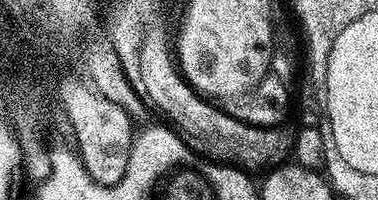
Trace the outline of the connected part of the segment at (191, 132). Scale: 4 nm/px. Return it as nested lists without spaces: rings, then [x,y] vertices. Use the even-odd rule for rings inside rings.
[[[159,48],[159,52],[145,49],[138,55],[137,62],[142,67],[148,92],[158,101],[159,112],[175,124],[179,135],[187,141],[192,152],[216,164],[242,168],[248,174],[266,173],[292,159],[295,138],[290,131],[286,132],[286,127],[258,128],[246,124],[233,118],[216,103],[204,99],[183,77],[173,52],[163,52],[163,48]]]

